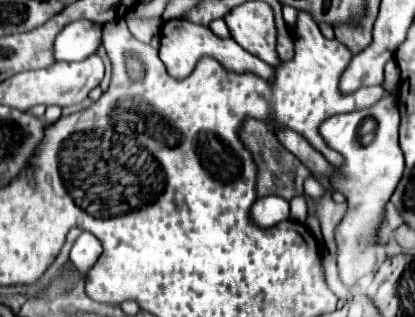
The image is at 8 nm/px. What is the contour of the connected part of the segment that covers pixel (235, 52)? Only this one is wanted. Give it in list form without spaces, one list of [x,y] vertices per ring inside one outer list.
[[[170,19],[162,25],[162,41],[160,41],[160,59],[166,65],[166,71],[174,77],[174,79],[184,79],[194,71],[194,65],[198,63],[200,57],[214,57],[218,59],[228,71],[252,71],[256,75],[260,75],[262,79],[272,81],[276,71],[272,65],[266,65],[264,61],[260,61],[258,57],[246,53],[238,43],[234,43],[234,39],[220,39],[216,37],[208,27],[186,21],[186,19]]]

